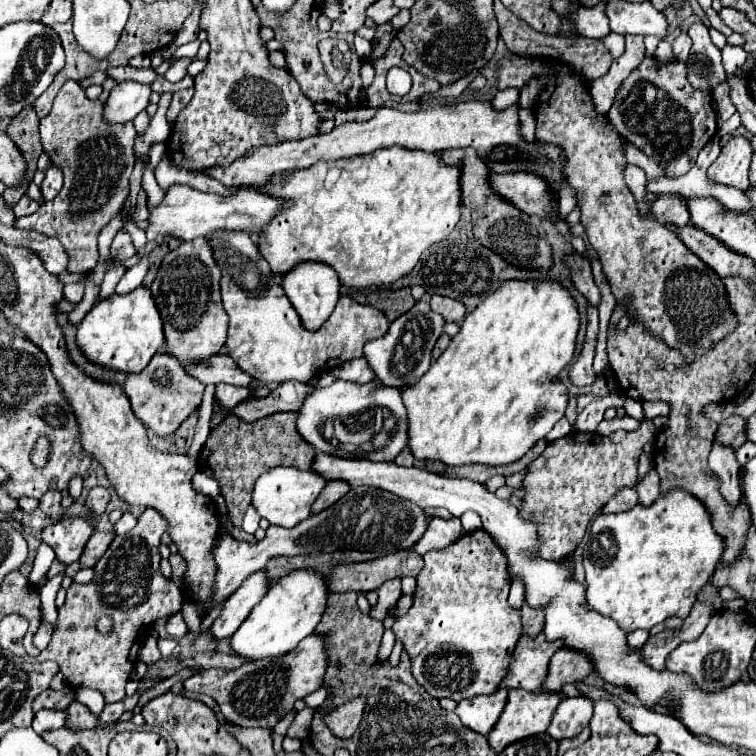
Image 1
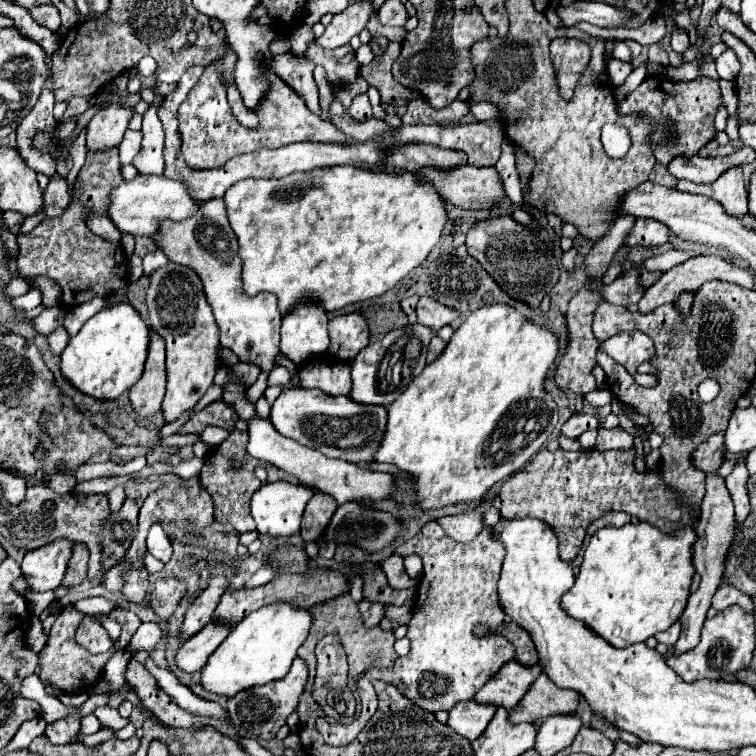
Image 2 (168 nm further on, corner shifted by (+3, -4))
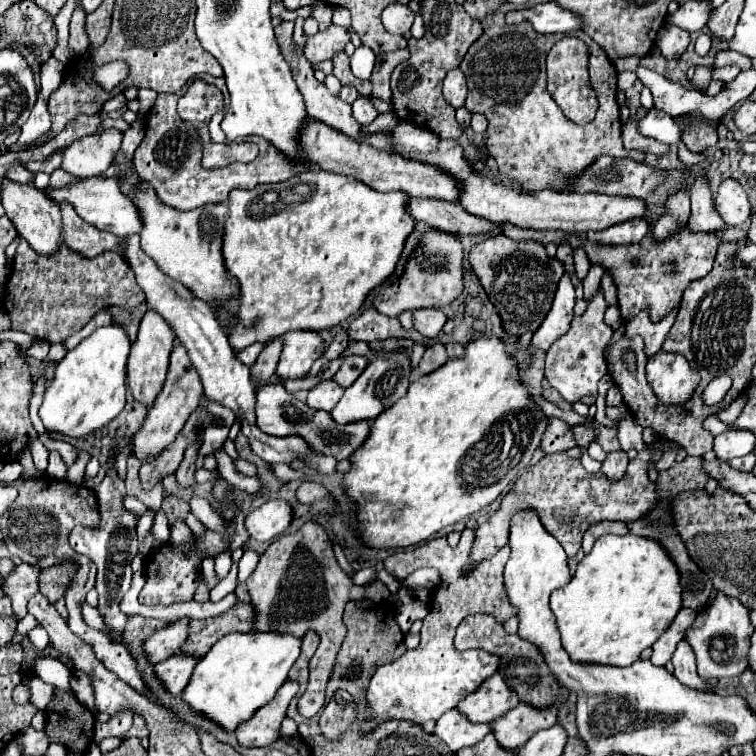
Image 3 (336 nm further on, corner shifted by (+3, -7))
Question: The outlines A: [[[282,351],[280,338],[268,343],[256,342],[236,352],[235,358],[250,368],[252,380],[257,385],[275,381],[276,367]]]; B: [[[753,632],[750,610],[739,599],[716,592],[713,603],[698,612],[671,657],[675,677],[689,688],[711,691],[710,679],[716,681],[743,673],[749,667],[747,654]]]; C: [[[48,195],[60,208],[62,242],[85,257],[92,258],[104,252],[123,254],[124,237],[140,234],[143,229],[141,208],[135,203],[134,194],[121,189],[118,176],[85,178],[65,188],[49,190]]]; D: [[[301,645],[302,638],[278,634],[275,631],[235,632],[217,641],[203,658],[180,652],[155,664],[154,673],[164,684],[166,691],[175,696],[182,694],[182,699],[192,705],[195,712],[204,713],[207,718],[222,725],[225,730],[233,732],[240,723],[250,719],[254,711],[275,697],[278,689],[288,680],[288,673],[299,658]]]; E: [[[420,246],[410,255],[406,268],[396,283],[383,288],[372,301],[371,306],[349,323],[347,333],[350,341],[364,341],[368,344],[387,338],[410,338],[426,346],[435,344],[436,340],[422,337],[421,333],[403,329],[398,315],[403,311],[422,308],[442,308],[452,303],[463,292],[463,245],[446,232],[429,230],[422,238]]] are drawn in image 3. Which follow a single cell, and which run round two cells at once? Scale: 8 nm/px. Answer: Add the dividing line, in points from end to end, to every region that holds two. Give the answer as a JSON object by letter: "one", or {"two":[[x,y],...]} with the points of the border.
{"A":{"two":[[267,343],[256,356],[250,368]]},"B":{"two":[[684,640],[692,648],[696,673],[707,682]]},"C":{"two":[[58,204],[61,201],[69,202],[74,210],[87,222],[103,231],[123,237]]},"D":{"two":[[200,658],[192,670],[182,693]]},"E":{"two":[[370,306],[388,316],[397,318]]}}

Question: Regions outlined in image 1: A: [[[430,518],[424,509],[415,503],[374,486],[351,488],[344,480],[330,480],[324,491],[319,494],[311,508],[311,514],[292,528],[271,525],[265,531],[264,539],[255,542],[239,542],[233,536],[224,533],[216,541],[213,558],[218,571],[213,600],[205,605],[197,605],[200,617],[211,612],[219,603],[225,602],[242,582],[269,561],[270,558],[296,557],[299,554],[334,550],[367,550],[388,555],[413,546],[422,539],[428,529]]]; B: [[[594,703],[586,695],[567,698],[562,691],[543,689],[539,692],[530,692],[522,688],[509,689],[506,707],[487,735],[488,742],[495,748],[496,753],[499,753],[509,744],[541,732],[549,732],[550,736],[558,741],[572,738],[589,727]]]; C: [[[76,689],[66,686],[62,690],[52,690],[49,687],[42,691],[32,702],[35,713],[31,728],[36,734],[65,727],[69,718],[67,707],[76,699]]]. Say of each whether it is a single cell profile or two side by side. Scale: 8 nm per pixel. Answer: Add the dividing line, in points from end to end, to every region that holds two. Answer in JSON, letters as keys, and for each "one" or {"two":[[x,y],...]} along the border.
{"A":{"two":[[351,488],[328,507],[311,513]]},"B":{"two":[[565,697],[553,711],[546,728],[547,731]]},"C":{"two":[[66,708],[52,709],[44,707],[35,713]]}}

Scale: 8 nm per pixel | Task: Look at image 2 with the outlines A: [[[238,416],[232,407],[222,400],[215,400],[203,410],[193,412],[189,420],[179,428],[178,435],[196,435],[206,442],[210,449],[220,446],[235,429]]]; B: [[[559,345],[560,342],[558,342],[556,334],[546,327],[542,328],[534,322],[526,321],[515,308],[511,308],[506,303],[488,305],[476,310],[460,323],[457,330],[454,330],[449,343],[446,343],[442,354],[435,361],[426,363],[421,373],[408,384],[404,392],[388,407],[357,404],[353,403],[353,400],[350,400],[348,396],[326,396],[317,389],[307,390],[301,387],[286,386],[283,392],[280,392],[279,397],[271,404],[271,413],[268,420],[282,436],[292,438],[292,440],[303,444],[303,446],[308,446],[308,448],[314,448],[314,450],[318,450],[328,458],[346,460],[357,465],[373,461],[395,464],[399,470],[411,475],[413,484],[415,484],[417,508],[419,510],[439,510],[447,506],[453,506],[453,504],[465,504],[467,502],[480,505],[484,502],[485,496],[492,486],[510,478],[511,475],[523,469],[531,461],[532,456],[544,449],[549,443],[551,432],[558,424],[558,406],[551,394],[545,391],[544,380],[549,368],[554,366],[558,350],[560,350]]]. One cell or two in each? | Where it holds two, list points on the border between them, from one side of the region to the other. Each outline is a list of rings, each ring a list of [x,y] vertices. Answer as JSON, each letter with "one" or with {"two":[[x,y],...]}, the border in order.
{"A":{"two":[[229,431],[225,427],[207,425],[200,436]]},"B":{"two":[[386,407],[384,432],[372,456],[374,460]]}}

